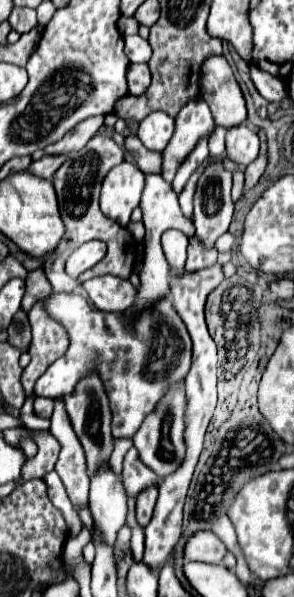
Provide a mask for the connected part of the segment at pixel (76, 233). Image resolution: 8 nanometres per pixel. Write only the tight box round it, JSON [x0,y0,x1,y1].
[43,136,137,294]

